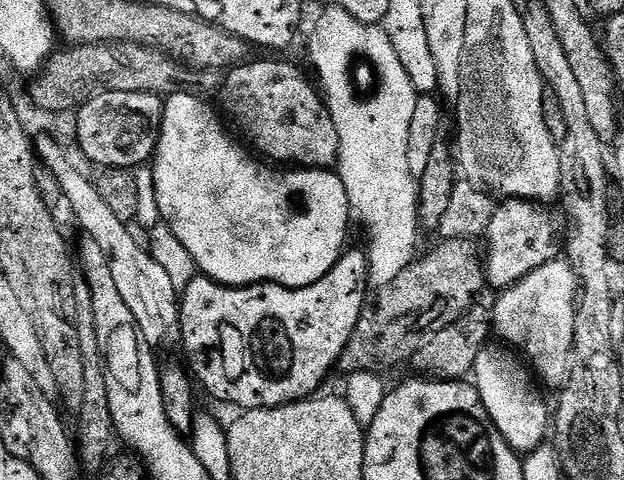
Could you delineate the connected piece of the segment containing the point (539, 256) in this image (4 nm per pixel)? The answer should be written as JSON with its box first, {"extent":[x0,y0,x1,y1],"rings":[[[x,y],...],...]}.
{"extent":[483,199,564,291],"rings":[[[505,199],[497,205],[495,215],[483,238],[483,264],[488,288],[494,291],[510,289],[531,271],[539,271],[547,263],[558,260],[563,253],[564,220],[549,217],[548,208],[520,199]]]}

